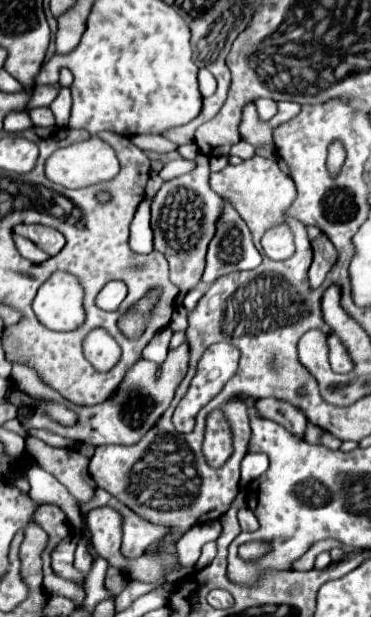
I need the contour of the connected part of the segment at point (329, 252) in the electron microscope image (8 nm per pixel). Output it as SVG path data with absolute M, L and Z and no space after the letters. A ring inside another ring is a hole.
M308 226L307 232L313 249L309 285L311 285L311 289L317 289L325 281L331 267L335 265L338 253L333 247L333 243L325 237L325 233L321 233L317 227Z

